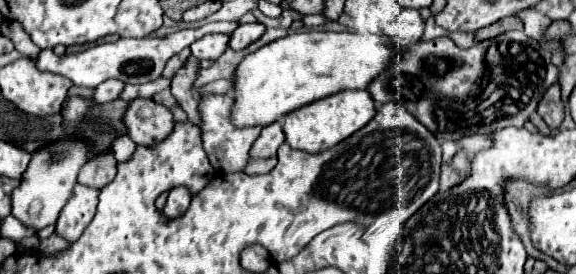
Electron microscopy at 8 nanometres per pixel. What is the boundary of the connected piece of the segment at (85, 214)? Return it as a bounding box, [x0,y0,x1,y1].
[55,185,99,243]

